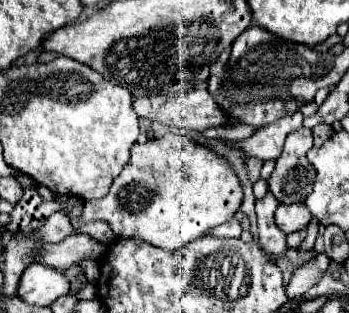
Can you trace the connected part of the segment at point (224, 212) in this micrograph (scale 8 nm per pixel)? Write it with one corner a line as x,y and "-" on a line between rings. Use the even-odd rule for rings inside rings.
168,133
160,139
134,143
130,161
102,199
84,203
84,221
106,221
116,237
142,239
160,249
180,249
212,227
234,217
242,203
242,185
232,165
194,139

